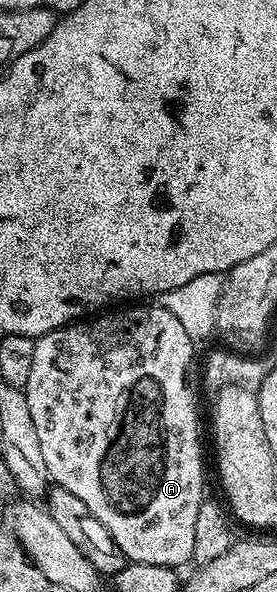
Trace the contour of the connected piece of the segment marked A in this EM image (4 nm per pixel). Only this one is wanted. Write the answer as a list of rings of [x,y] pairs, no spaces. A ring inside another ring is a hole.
[[[140,303],[135,307],[120,307],[115,311],[104,311],[99,315],[89,316],[87,319],[77,319],[70,325],[64,325],[61,329],[43,333],[40,337],[35,338],[35,342],[34,363],[30,367],[30,379],[26,379],[23,390],[26,395],[26,407],[30,407],[30,419],[34,419],[34,427],[38,430],[38,443],[42,447],[42,463],[46,463],[49,478],[59,488],[70,491],[73,495],[78,495],[78,499],[82,499],[82,503],[86,503],[86,507],[90,507],[94,519],[98,519],[98,523],[102,523],[102,527],[106,527],[106,531],[110,531],[114,543],[118,543],[118,547],[122,547],[124,556],[129,562],[173,567],[181,567],[180,565],[186,564],[187,561],[191,562],[193,560],[194,526],[198,520],[198,507],[202,507],[202,503],[206,500],[206,493],[204,493],[204,453],[200,450],[200,417],[196,414],[196,397],[192,394],[191,387],[188,386],[188,368],[192,365],[194,343],[190,339],[190,335],[186,335],[182,323],[178,323],[178,319],[174,319],[174,315],[170,315],[170,311],[163,309],[159,303]]]

